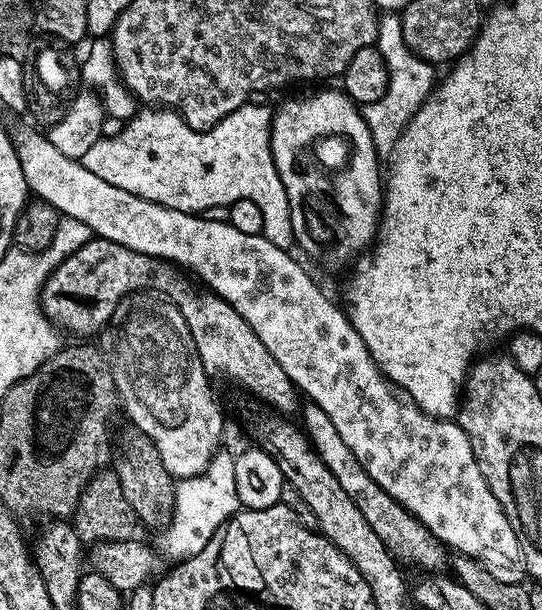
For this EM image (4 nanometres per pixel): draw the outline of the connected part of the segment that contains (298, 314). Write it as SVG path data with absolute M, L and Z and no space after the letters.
M44 132L23 134L17 158L30 194L48 203L62 218L70 217L86 225L90 234L111 243L119 243L158 261L170 262L188 271L198 282L206 281L209 284L206 286L229 304L249 324L251 331L255 331L255 335L259 335L259 343L263 343L263 347L271 351L275 363L287 371L287 379L291 379L293 388L304 396L306 393L309 396L306 398L320 407L331 423L335 423L335 431L339 431L343 443L351 447L351 455L359 459L367 475L416 517L442 546L473 557L503 583L519 585L526 580L519 539L503 507L499 507L499 499L495 499L487 487L487 479L483 479L483 471L479 471L471 443L460 425L453 419L427 415L386 381L381 369L371 359L356 324L349 320L338 302L336 305L313 282L312 275L295 258L289 257L293 255L275 247L275 243L261 233L246 235L230 225L228 220L212 221L209 215L168 209L166 205L131 195L129 191L123 191L123 187L115 187L105 179L99 179L99 175L87 171L80 160L55 151Z

